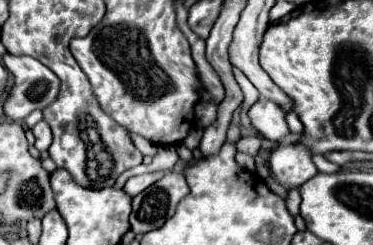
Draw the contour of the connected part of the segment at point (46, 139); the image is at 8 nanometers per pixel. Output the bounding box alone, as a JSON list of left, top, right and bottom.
[32,120,52,152]

